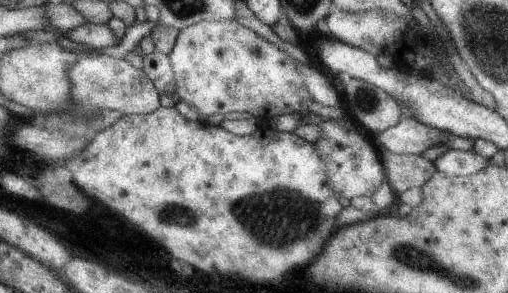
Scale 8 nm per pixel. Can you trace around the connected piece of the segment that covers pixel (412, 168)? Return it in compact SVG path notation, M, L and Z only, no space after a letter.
M379 149L383 166L386 169L386 180L390 187L399 195L410 188L422 188L423 185L436 173L433 161L427 160L418 154L397 154L386 149Z

